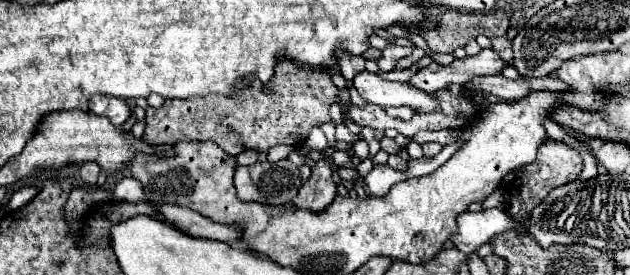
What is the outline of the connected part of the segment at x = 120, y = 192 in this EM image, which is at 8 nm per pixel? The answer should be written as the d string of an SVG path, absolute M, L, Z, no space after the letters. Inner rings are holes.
M122 178L116 188L114 188L114 200L122 200L122 202L140 202L140 200L146 200L144 198L144 190L140 186L138 180L134 178Z

